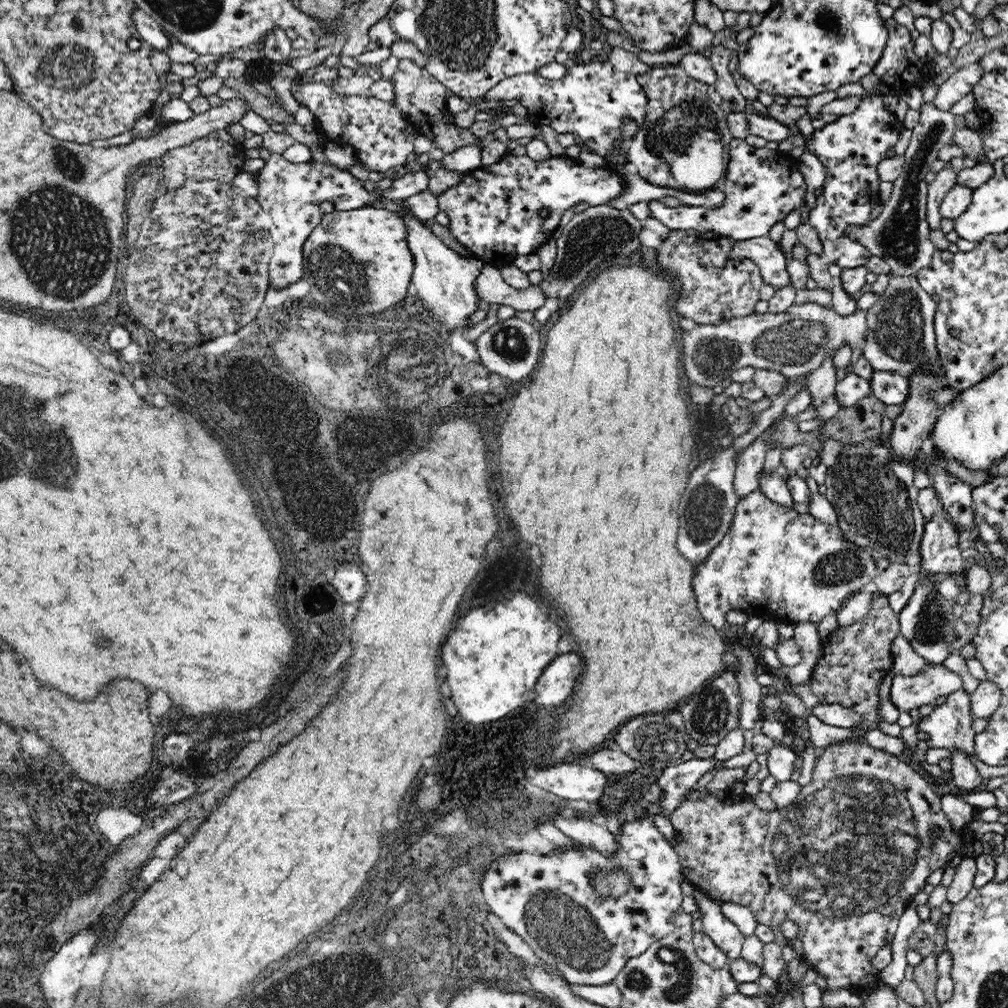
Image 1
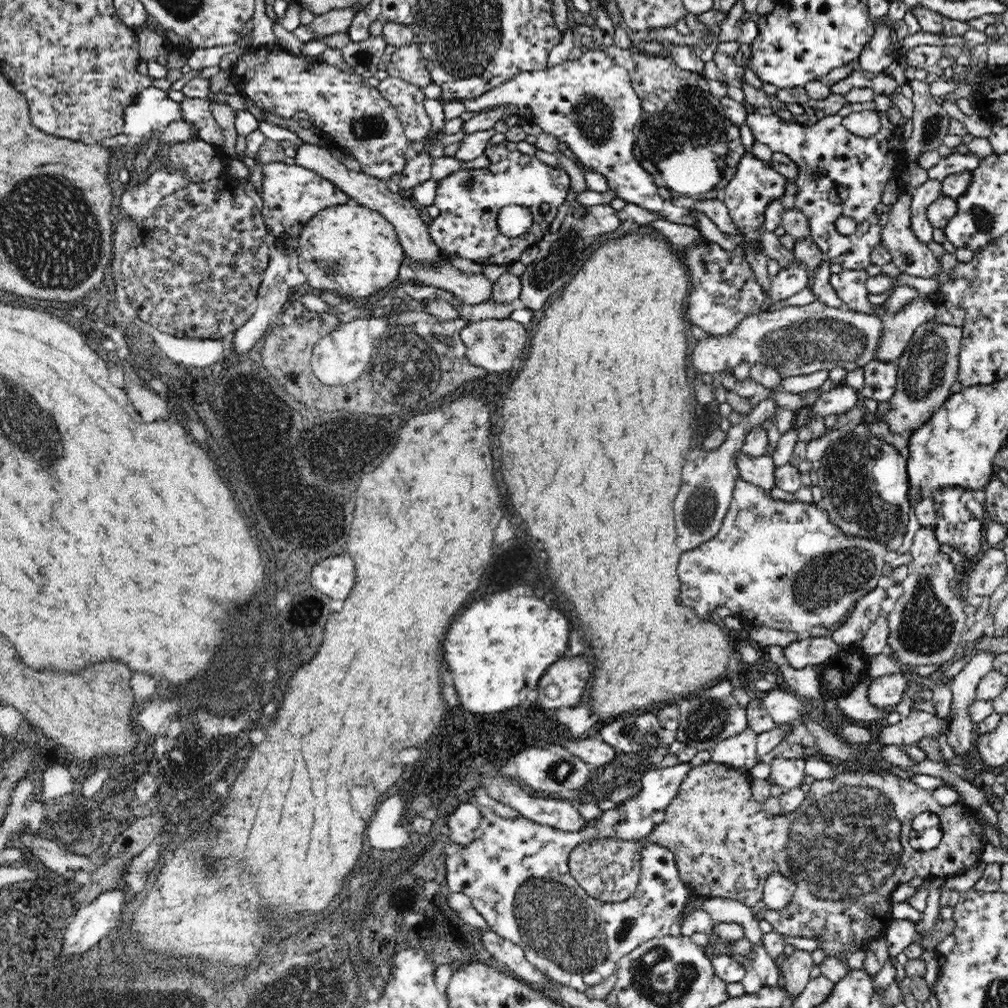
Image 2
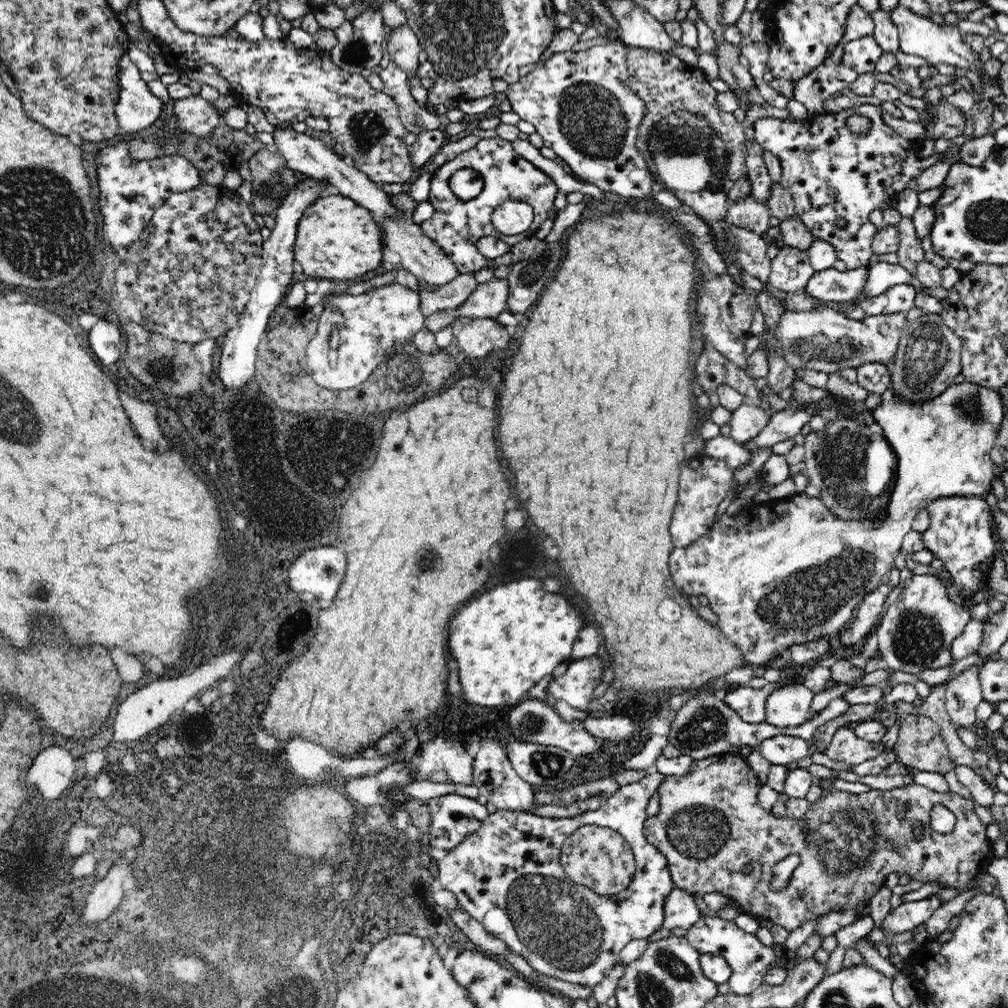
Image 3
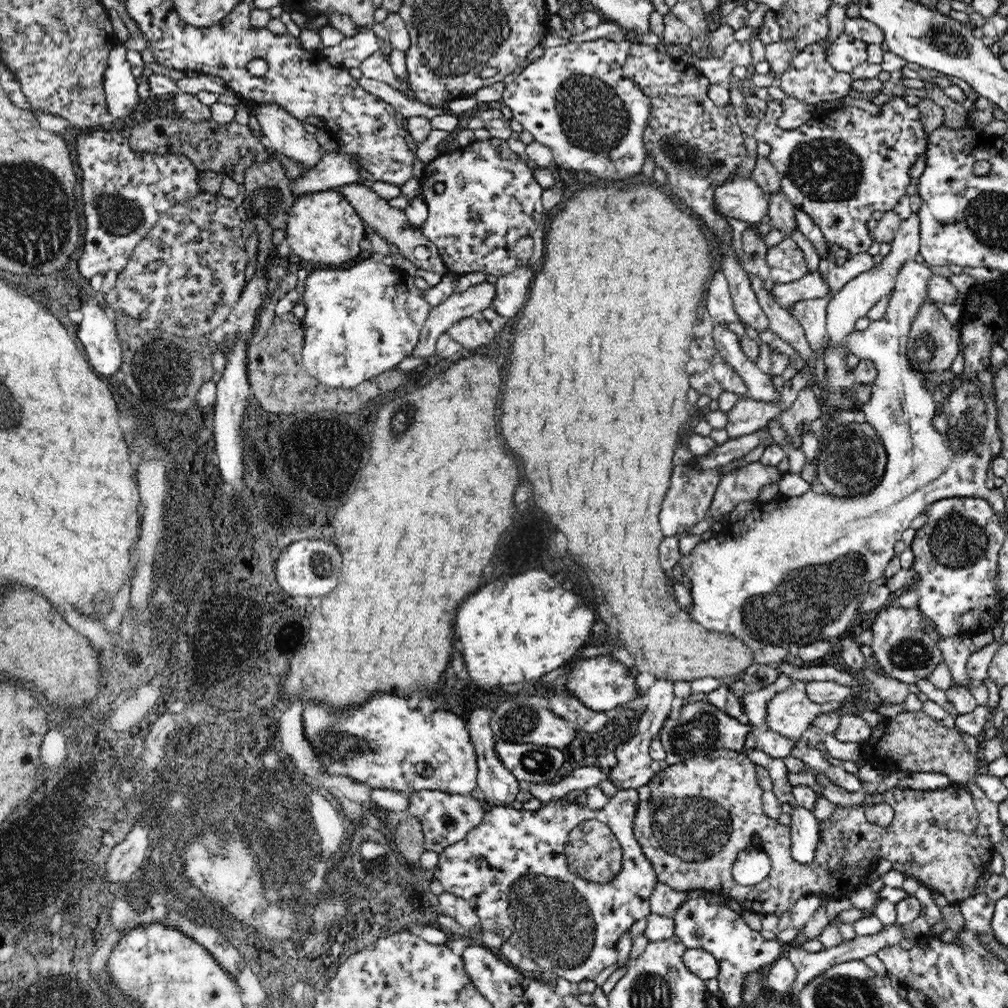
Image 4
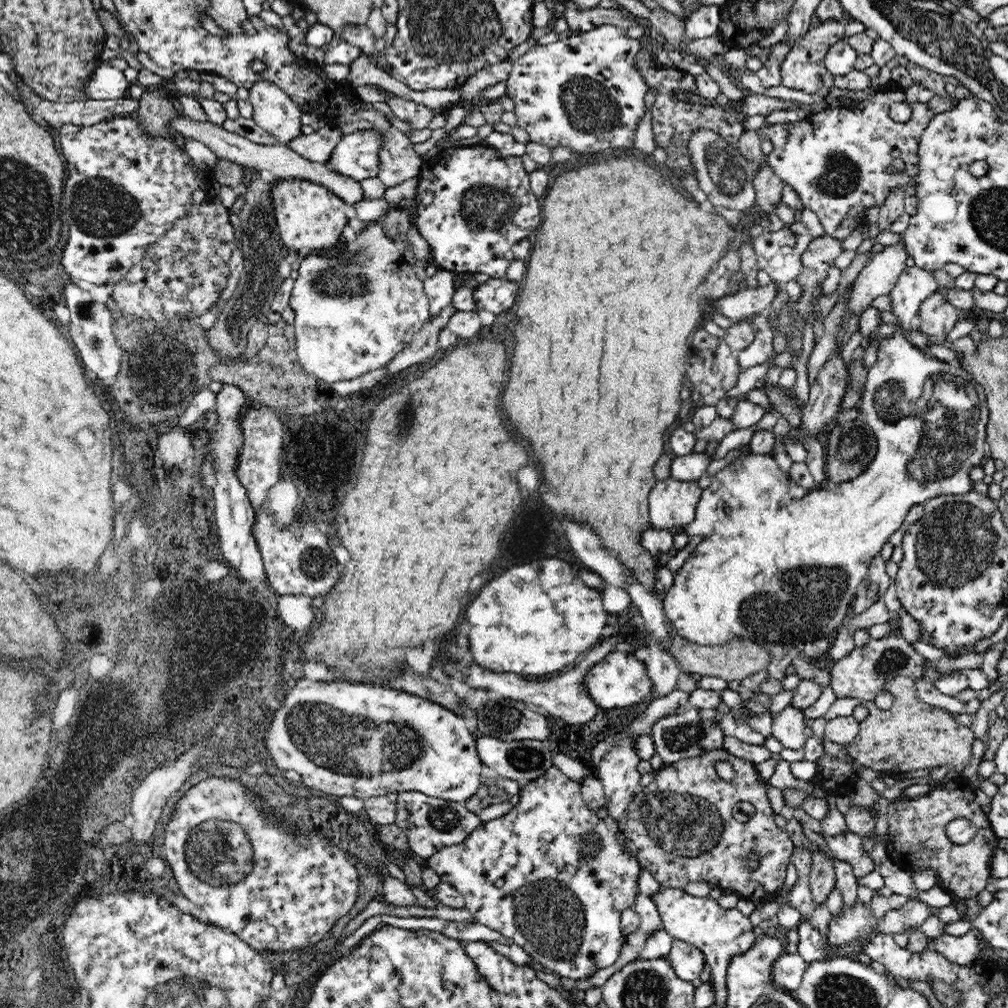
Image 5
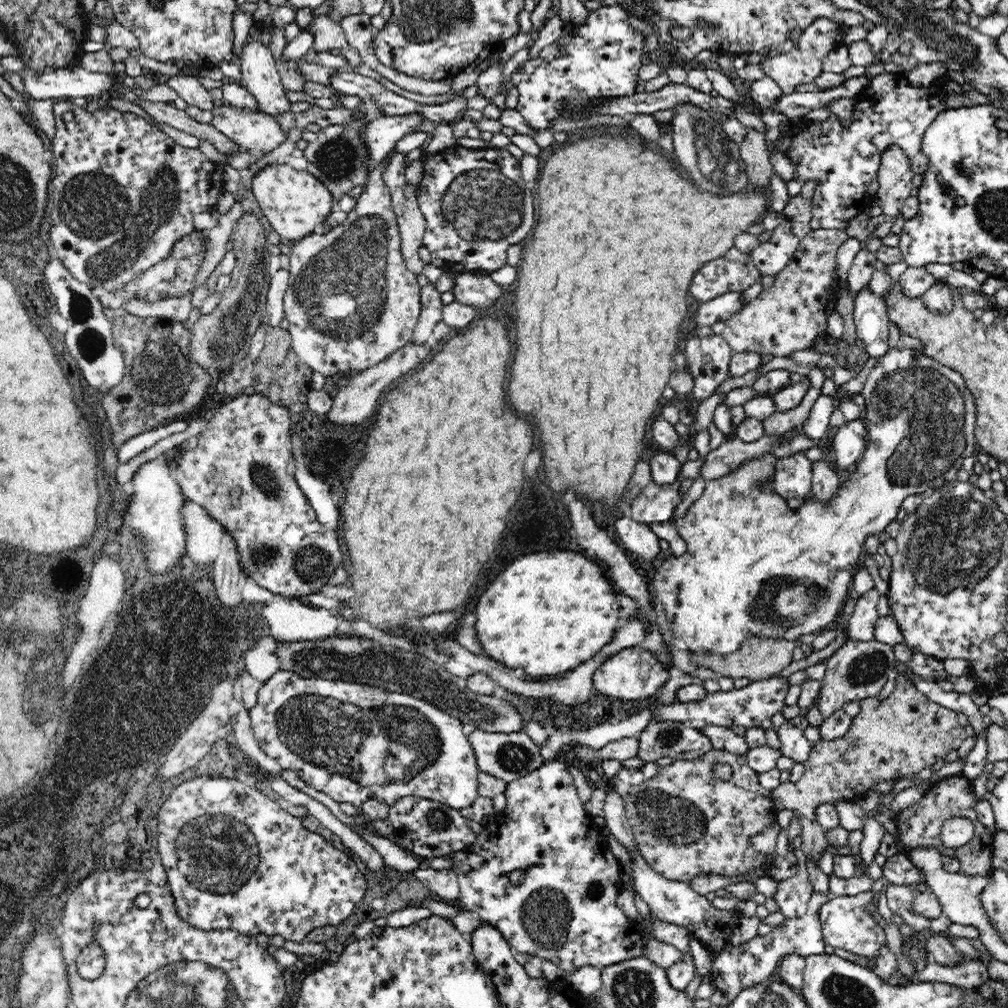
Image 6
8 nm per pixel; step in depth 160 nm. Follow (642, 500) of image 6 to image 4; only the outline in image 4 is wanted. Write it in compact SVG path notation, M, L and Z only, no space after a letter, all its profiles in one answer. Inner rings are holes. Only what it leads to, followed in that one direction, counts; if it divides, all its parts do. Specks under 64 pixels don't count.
M695 463L677 465L672 469L671 486L663 498L662 509L659 512L659 523L664 537L678 535L682 537L691 526L702 522L709 511L716 487L720 482L720 467L712 470L700 470Z

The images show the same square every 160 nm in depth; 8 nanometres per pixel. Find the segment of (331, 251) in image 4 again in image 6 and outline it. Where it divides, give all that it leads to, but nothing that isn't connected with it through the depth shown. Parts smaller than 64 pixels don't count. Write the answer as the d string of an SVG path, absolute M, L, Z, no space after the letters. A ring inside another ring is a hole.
M275 162L262 168L251 178L251 190L260 205L261 217L269 229L293 243L310 236L314 228L326 220L334 202L331 191L313 174L285 163Z

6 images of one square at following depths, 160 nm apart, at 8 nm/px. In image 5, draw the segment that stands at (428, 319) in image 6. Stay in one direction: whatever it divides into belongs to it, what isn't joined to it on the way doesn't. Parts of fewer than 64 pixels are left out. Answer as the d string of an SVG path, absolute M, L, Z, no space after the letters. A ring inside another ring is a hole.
M438 268L436 274L426 278L423 282L423 289L426 296L429 298L430 316L436 318L440 314L442 308L446 308L451 304L454 296L453 280L455 273Z

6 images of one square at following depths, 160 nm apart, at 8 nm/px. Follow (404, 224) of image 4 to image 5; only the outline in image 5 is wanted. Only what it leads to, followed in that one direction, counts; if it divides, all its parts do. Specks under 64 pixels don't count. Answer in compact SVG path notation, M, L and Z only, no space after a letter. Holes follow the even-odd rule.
M184 114L178 115L172 120L172 127L186 138L193 138L203 142L219 158L225 158L244 167L252 167L256 171L269 170L275 179L300 179L325 186L336 194L346 205L353 207L354 204L366 200L360 183L349 176L337 173L329 168L327 163L312 162L296 153L288 145L263 145L256 144L234 132L226 131L220 125L209 121L200 122L191 120Z

